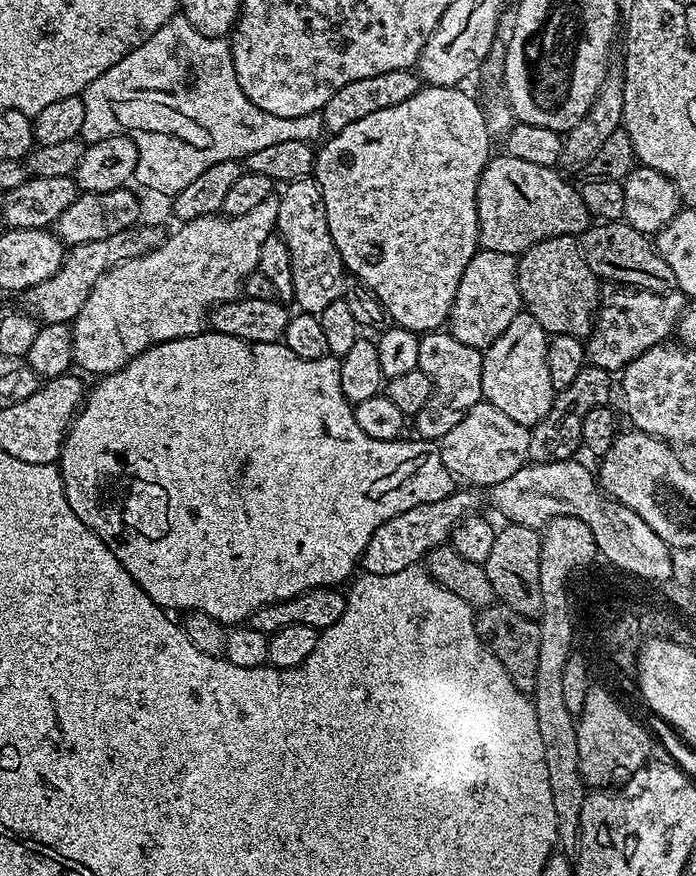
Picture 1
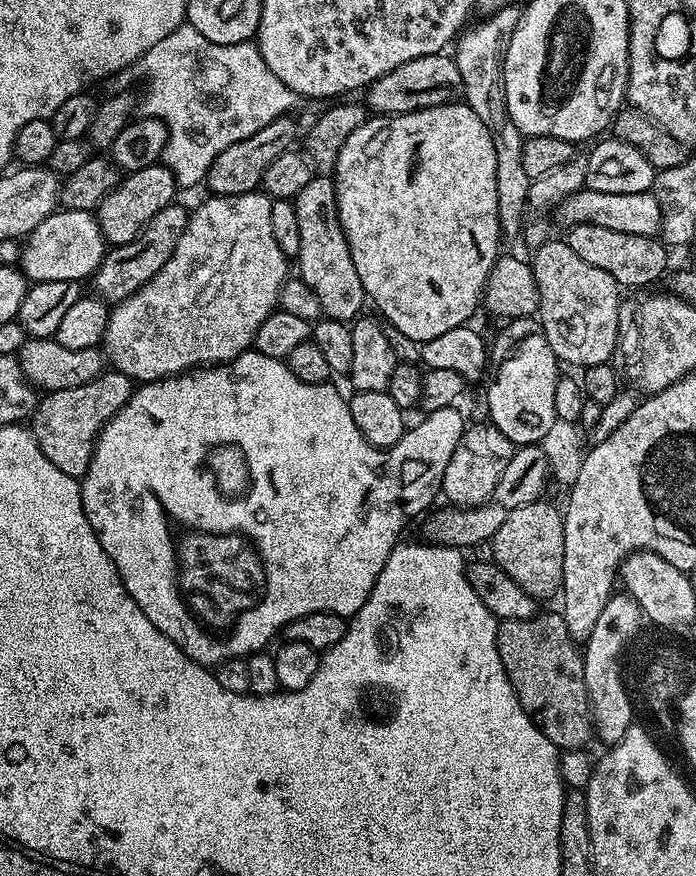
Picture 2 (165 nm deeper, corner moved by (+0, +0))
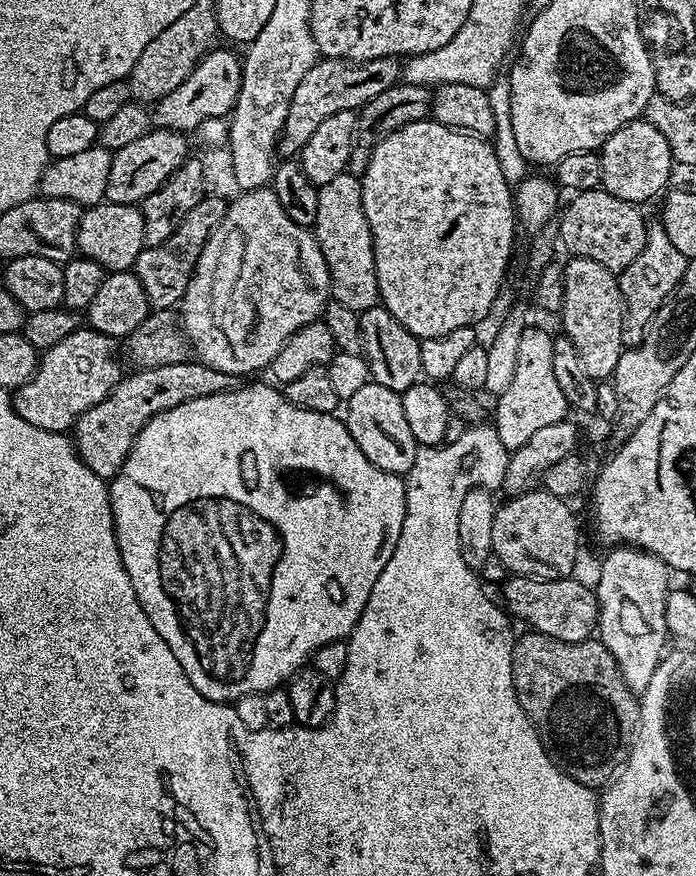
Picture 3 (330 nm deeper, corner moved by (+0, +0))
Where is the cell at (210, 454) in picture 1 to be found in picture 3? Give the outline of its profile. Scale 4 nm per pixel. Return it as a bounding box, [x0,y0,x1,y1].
[108,384,406,704]

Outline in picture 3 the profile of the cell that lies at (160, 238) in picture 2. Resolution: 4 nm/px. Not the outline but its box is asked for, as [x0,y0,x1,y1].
[135,196,229,310]

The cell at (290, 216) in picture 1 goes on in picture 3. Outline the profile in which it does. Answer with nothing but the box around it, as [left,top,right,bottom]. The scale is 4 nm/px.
[314,171,380,313]

